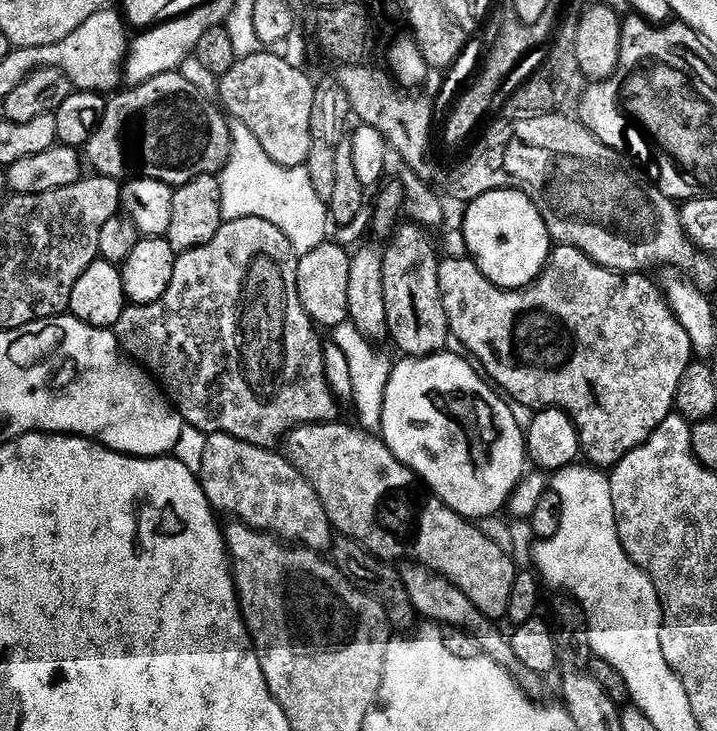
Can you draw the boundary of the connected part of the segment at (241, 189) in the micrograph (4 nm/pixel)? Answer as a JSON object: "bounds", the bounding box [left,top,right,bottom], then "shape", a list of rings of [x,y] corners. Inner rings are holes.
{"bounds":[218,117,329,254],"shape":[[[229,117],[228,129],[231,132],[231,154],[218,176],[225,220],[262,218],[282,230],[297,254],[310,252],[325,243],[329,239],[329,205],[318,198],[311,171],[307,167],[278,166],[241,119]]]}

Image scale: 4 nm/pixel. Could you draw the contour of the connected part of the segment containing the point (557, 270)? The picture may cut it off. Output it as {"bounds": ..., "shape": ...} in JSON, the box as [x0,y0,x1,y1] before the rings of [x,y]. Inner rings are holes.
{"bounds":[434,244,694,470],"shape":[[[562,244],[553,247],[548,257],[548,262],[544,266],[544,271],[541,272],[540,278],[536,283],[529,284],[523,290],[505,290],[499,288],[497,284],[491,284],[482,274],[482,270],[476,265],[475,260],[471,258],[463,259],[441,259],[439,261],[440,269],[434,279],[435,283],[440,287],[439,301],[444,305],[444,309],[446,310],[448,327],[451,335],[454,337],[455,343],[457,340],[465,348],[463,351],[483,369],[487,379],[505,397],[511,398],[517,405],[519,405],[518,403],[525,404],[526,407],[532,408],[531,410],[561,408],[576,424],[576,428],[580,432],[580,450],[586,457],[589,465],[595,466],[600,470],[611,470],[615,468],[618,462],[622,462],[622,458],[626,458],[634,449],[647,442],[655,434],[658,426],[666,417],[673,415],[676,407],[676,395],[678,394],[679,383],[684,373],[686,373],[688,364],[693,362],[694,353],[690,338],[687,336],[686,330],[679,324],[678,319],[676,319],[671,306],[665,300],[665,295],[657,288],[657,285],[655,288],[647,280],[647,275],[624,275],[619,272],[611,272],[609,268],[601,268],[600,265],[592,263],[592,260],[585,252],[580,252],[577,248],[571,248]]]}

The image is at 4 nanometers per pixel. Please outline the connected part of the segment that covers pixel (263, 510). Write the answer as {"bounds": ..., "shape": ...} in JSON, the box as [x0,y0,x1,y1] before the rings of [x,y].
{"bounds":[198,432,334,550],"shape":[[[213,432],[205,442],[198,479],[208,503],[217,513],[229,512],[249,528],[275,534],[288,542],[299,542],[313,550],[327,549],[334,539],[333,526],[318,494],[279,451],[247,444],[224,432]]]}

